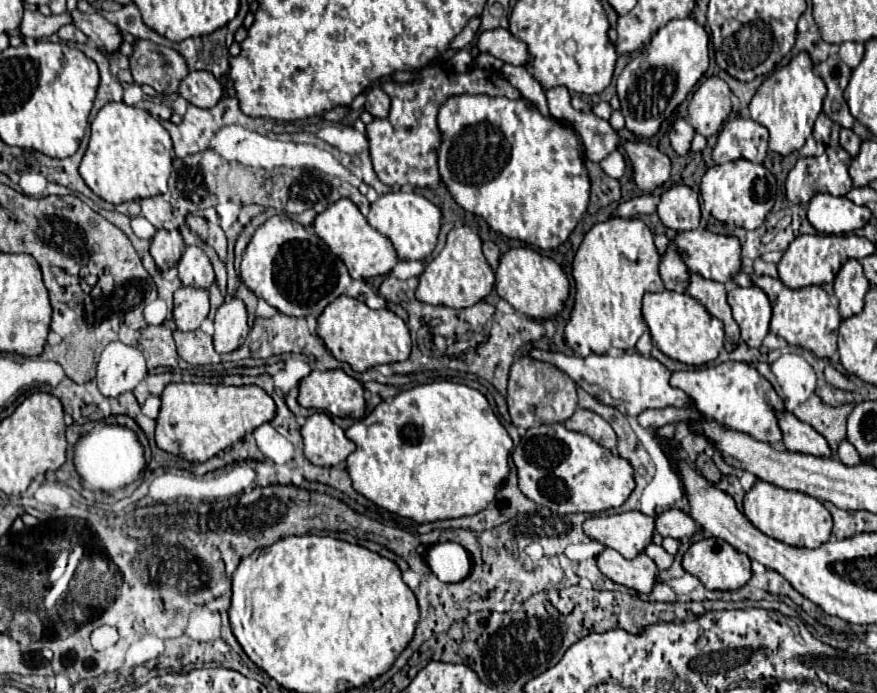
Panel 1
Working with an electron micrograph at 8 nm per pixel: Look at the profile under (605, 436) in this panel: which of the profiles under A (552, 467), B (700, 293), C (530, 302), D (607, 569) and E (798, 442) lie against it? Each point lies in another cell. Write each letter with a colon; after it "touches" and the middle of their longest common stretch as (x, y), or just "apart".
A: touches (589, 437)
B: apart
C: apart
D: apart
E: apart

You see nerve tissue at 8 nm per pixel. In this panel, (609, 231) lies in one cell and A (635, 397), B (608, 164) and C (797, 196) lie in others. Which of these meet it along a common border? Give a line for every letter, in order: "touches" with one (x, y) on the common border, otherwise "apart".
A: touches (599, 353)
B: apart
C: apart

